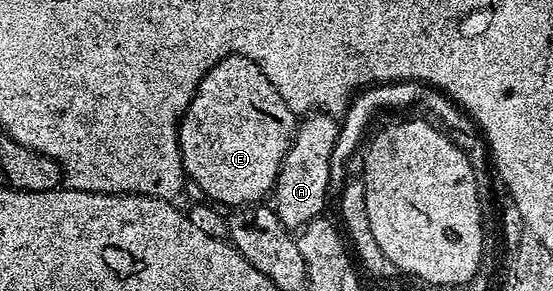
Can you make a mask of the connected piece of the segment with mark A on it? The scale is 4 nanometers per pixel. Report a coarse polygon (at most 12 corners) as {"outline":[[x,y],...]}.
{"outline":[[310,112],[274,182],[291,232],[326,206],[340,122]]}

